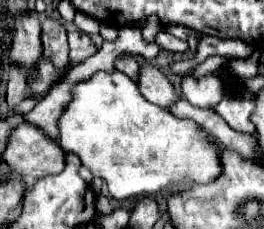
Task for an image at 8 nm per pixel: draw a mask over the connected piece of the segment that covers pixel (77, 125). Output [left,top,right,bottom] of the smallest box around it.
[58,71,218,199]

